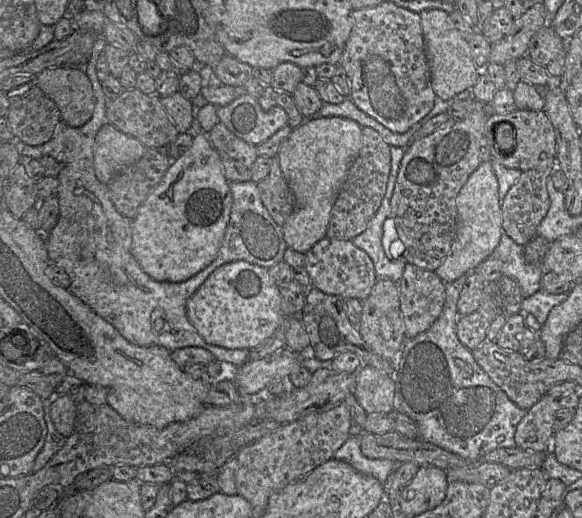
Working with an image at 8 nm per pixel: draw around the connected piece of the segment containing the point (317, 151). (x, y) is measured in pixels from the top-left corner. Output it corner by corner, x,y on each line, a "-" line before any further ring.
338,116
306,119
283,141
277,158
295,200
293,213
282,225
287,247
306,253
326,237
332,207
361,147
362,126

